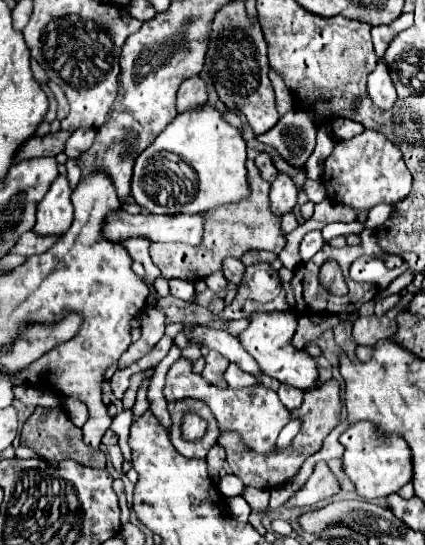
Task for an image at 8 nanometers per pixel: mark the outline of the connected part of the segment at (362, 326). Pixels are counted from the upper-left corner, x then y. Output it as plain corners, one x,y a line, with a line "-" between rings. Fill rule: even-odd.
400,306
388,310
384,316
376,316
376,314
360,316
354,322
354,330
352,330
356,344
374,346
382,338
392,338
398,330
398,326
396,326
396,312
398,310
400,310

